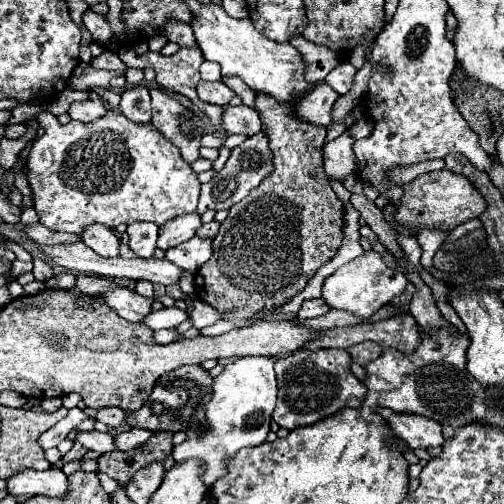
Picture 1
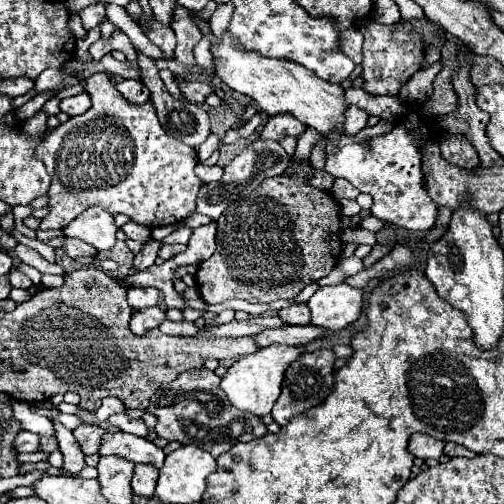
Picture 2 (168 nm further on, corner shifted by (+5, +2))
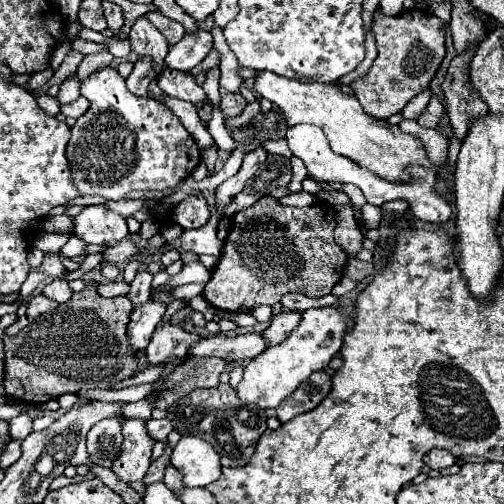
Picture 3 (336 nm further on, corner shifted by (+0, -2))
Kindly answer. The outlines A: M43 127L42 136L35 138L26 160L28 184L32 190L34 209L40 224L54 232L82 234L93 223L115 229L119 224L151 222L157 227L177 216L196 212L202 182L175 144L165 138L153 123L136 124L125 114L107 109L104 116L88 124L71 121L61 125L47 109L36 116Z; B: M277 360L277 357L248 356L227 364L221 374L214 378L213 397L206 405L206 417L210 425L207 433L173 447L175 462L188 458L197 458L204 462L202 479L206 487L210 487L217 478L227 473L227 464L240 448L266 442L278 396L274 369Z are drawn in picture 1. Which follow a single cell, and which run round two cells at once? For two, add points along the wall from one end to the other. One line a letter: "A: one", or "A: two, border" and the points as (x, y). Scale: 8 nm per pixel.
A: one
B: one

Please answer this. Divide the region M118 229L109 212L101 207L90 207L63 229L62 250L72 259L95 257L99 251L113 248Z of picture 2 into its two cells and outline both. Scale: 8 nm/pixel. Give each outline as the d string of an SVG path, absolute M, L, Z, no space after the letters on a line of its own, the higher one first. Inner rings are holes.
M93 206L74 218L63 229L63 235L83 240L83 242L95 246L95 250L108 251L116 244L118 229L109 212L101 207Z
M61 235L61 238L62 242L64 242L62 250L72 259L80 258L81 256L95 257L99 252L99 250L95 250L95 246L87 244L83 242L83 240L74 237L66 237L65 235Z

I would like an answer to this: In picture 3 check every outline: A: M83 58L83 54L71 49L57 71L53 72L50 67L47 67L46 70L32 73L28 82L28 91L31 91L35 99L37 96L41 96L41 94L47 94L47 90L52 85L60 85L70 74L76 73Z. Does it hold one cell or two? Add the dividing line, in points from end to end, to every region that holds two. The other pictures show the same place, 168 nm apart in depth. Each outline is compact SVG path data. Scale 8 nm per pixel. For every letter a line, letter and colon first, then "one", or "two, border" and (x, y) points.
A: two, border (54, 72), (42, 86), (31, 91)

